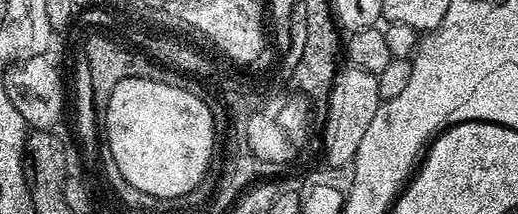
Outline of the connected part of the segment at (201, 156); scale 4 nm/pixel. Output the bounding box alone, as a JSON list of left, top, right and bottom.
[104,79,214,198]

